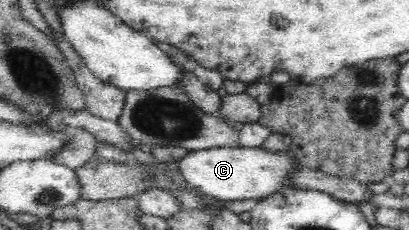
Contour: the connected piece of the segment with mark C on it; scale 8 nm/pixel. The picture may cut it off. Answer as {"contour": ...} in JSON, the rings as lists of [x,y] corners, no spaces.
{"contour":[[[222,147],[187,151],[186,156],[182,156],[176,163],[177,172],[196,192],[226,202],[265,199],[273,195],[286,187],[285,181],[290,168],[299,165],[289,152],[264,151],[261,147]]]}

